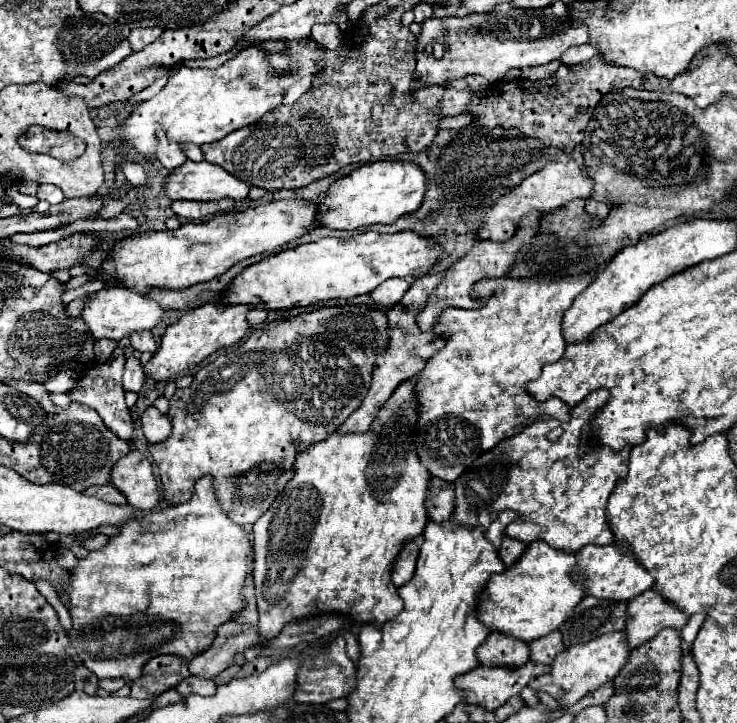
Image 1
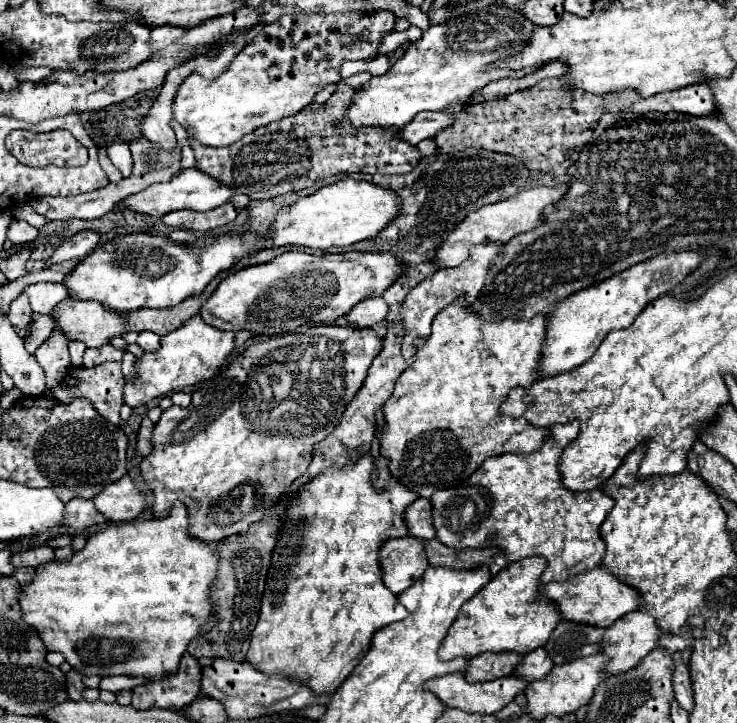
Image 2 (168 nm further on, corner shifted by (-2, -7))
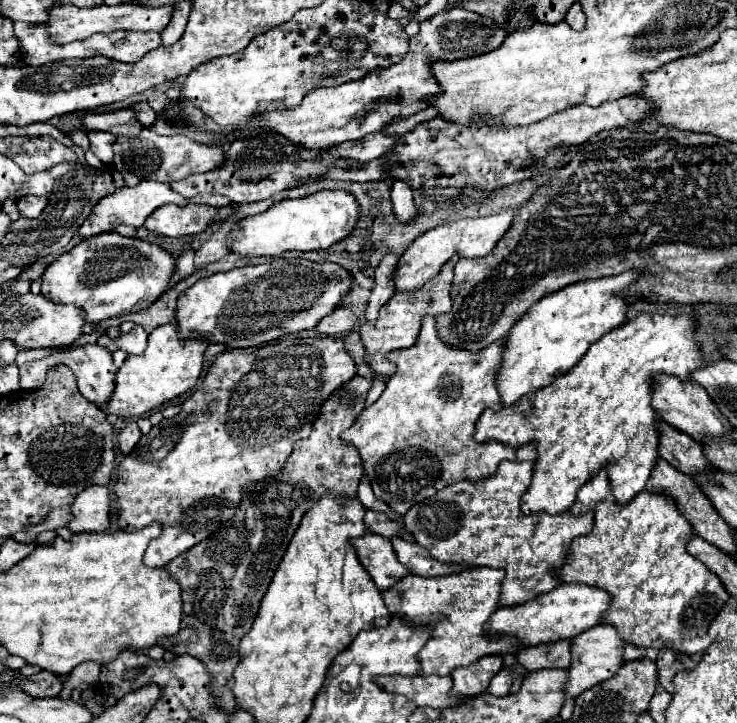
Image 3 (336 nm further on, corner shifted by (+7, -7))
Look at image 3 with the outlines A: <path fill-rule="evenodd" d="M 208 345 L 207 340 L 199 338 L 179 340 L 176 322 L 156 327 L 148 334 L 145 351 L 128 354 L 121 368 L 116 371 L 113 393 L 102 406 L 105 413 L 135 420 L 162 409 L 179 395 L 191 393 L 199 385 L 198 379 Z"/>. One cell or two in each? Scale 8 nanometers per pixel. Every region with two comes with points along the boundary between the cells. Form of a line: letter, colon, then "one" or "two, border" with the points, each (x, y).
A: one

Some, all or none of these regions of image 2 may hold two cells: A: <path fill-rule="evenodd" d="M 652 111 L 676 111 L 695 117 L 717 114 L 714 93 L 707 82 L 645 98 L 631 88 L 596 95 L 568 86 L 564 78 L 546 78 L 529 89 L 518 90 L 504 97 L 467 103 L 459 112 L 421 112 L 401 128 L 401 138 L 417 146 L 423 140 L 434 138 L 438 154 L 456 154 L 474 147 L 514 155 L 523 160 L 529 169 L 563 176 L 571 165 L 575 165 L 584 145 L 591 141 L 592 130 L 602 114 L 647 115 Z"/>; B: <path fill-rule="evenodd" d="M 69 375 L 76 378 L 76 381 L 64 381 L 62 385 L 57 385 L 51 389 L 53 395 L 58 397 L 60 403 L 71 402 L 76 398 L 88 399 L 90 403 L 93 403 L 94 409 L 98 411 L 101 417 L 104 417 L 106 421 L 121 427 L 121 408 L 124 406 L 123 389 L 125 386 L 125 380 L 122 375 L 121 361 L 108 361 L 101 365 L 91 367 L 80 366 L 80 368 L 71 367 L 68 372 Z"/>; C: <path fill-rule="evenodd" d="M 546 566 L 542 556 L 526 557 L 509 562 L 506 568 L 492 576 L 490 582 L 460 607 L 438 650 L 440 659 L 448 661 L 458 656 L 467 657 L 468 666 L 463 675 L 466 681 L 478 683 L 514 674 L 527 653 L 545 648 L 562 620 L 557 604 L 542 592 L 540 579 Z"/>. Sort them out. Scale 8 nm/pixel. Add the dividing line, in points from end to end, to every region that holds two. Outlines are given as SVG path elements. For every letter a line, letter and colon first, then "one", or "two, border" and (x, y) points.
A: two, border (457, 112), (452, 121), (432, 137)
B: one
C: two, border (523, 656), (514, 650), (497, 652), (485, 650), (469, 659)

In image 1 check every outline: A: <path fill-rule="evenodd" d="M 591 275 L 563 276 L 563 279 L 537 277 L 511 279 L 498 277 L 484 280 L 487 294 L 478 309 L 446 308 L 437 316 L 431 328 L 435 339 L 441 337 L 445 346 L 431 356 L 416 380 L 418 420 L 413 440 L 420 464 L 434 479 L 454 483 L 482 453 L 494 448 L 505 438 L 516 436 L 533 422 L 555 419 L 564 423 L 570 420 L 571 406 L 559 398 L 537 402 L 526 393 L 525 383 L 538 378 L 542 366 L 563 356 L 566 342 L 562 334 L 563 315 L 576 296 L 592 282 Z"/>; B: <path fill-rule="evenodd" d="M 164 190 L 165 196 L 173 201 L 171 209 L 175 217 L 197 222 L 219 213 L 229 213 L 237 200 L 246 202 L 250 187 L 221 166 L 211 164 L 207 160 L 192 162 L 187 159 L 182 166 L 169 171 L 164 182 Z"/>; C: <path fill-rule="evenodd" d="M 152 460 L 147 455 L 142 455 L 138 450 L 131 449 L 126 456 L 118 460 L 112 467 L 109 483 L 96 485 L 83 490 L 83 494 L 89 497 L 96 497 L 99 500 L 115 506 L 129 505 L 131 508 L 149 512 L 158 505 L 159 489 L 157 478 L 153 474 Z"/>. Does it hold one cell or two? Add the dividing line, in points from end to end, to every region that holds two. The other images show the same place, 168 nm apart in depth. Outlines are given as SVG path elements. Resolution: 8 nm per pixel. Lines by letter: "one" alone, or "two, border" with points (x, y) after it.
A: one
B: two, border (173, 201), (189, 199), (217, 200), (229, 196), (234, 201)
C: two, border (108, 483), (121, 493), (127, 504)

